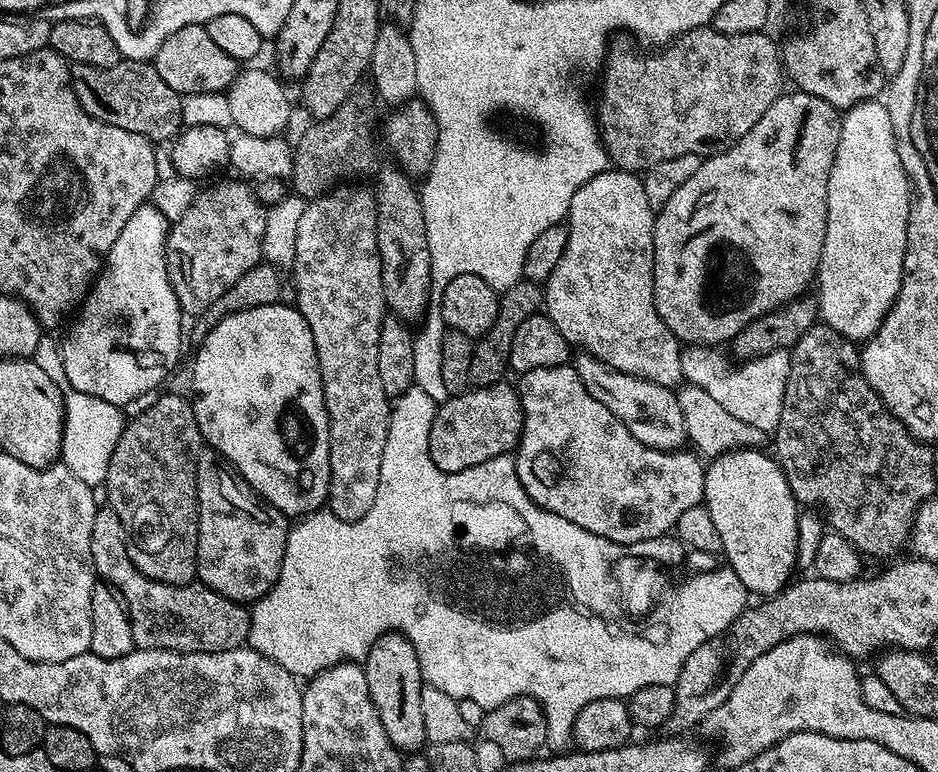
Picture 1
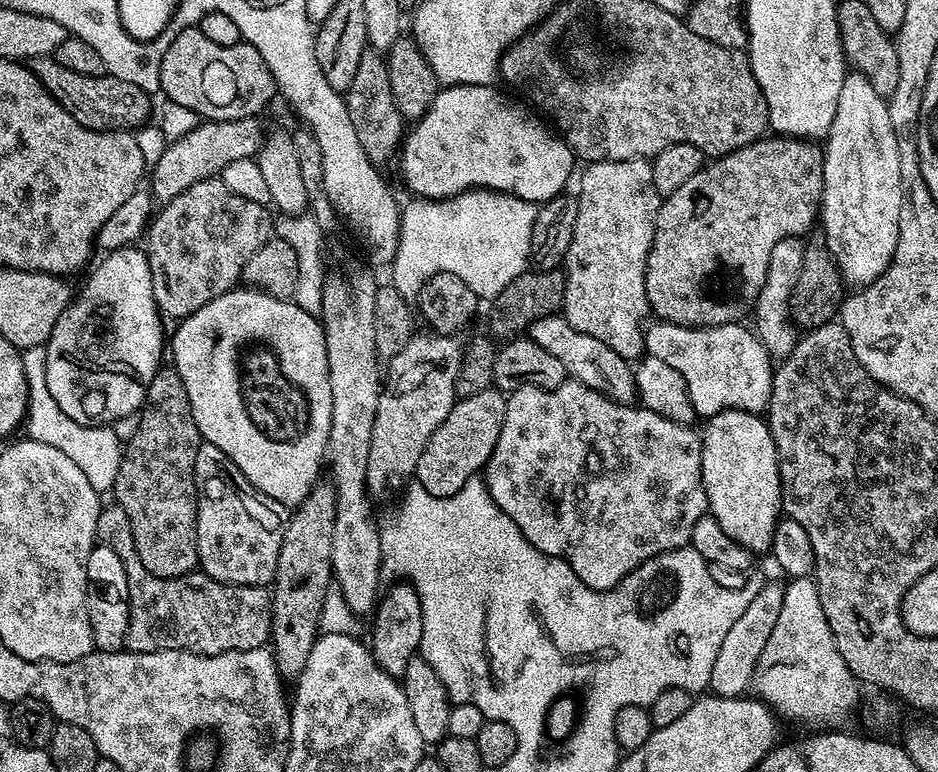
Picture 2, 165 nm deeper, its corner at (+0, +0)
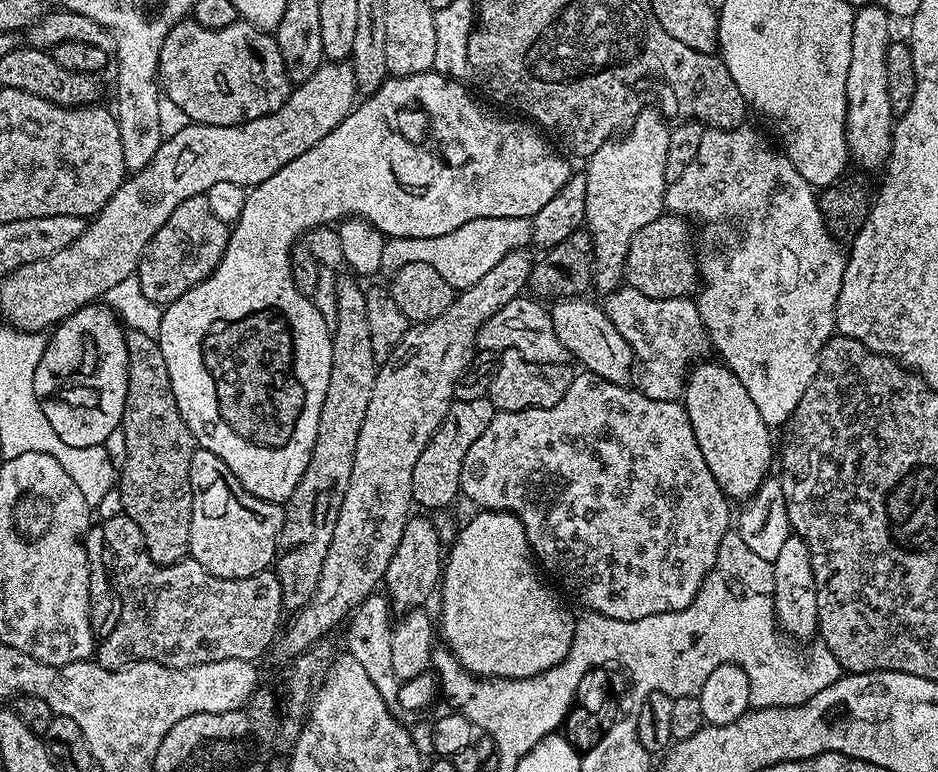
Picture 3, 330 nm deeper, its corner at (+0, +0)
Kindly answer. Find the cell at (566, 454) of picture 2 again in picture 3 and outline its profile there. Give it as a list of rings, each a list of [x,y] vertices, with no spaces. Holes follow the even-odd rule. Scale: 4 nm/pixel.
[[[587,370],[573,375],[570,390],[566,390],[562,402],[554,406],[497,412],[490,426],[486,426],[482,438],[478,438],[478,442],[466,450],[466,458],[462,461],[460,490],[463,499],[473,500],[477,509],[514,514],[526,530],[533,557],[560,579],[561,586],[581,604],[581,609],[619,620],[637,620],[654,614],[677,612],[690,606],[702,582],[716,568],[718,546],[730,530],[730,501],[718,486],[714,474],[710,474],[710,466],[706,466],[702,450],[698,450],[698,438],[694,438],[694,426],[690,426],[690,418],[683,403],[655,400],[635,387],[606,382],[606,378],[598,378]]]

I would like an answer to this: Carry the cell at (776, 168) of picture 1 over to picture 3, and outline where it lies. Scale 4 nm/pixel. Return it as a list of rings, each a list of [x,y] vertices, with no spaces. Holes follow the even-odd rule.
[[[662,214],[642,226],[642,230],[634,234],[626,254],[624,280],[627,287],[642,290],[646,298],[691,297],[698,288],[698,255],[692,249],[692,232],[688,227],[689,221],[675,214]]]

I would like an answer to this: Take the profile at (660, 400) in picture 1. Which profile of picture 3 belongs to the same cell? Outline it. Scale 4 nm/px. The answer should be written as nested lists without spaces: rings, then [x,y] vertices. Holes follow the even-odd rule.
[[[521,294],[514,297],[506,306],[502,306],[478,330],[476,347],[482,352],[502,353],[513,348],[522,354],[530,362],[542,362],[543,364],[568,364],[570,357],[566,346],[558,338],[554,330],[551,311],[543,308],[541,301],[536,298],[529,298]]]

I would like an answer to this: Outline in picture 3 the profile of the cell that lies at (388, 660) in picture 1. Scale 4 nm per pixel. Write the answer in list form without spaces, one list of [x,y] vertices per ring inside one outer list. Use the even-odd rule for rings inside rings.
[[[413,515],[406,522],[406,530],[402,530],[402,538],[398,541],[398,550],[394,550],[394,558],[390,558],[390,566],[386,566],[386,574],[382,581],[383,591],[388,597],[389,605],[396,614],[411,612],[413,608],[424,608],[427,600],[433,599],[442,579],[442,541],[439,527],[431,524],[424,516]]]

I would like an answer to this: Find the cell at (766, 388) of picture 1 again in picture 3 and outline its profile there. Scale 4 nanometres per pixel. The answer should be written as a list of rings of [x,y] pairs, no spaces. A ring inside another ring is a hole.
[[[621,286],[607,293],[602,307],[614,322],[614,330],[626,338],[638,365],[639,391],[655,400],[679,401],[684,394],[690,366],[703,361],[710,352],[708,331],[692,298],[646,298],[642,290]]]

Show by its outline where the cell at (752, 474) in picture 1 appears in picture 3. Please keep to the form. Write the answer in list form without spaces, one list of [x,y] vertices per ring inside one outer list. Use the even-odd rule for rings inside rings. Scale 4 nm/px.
[[[709,362],[697,363],[695,367],[689,371],[688,379],[684,385],[682,403],[684,409],[688,412],[690,426],[694,426],[694,438],[698,438],[698,450],[702,450],[702,458],[706,458],[706,466],[710,466],[710,474],[714,474],[718,486],[724,491],[724,495],[728,497],[729,501],[736,502],[737,500],[737,502],[743,502],[759,490],[764,480],[769,479],[770,472],[768,472],[768,467],[774,464],[774,452],[772,456],[773,433],[770,431],[768,424],[762,422],[762,414],[758,414],[758,406],[754,406],[753,400],[750,399],[750,394],[746,394],[746,386],[742,386],[742,382],[738,382],[738,378],[731,372],[728,365],[723,362],[715,362],[716,364],[708,363]]]

